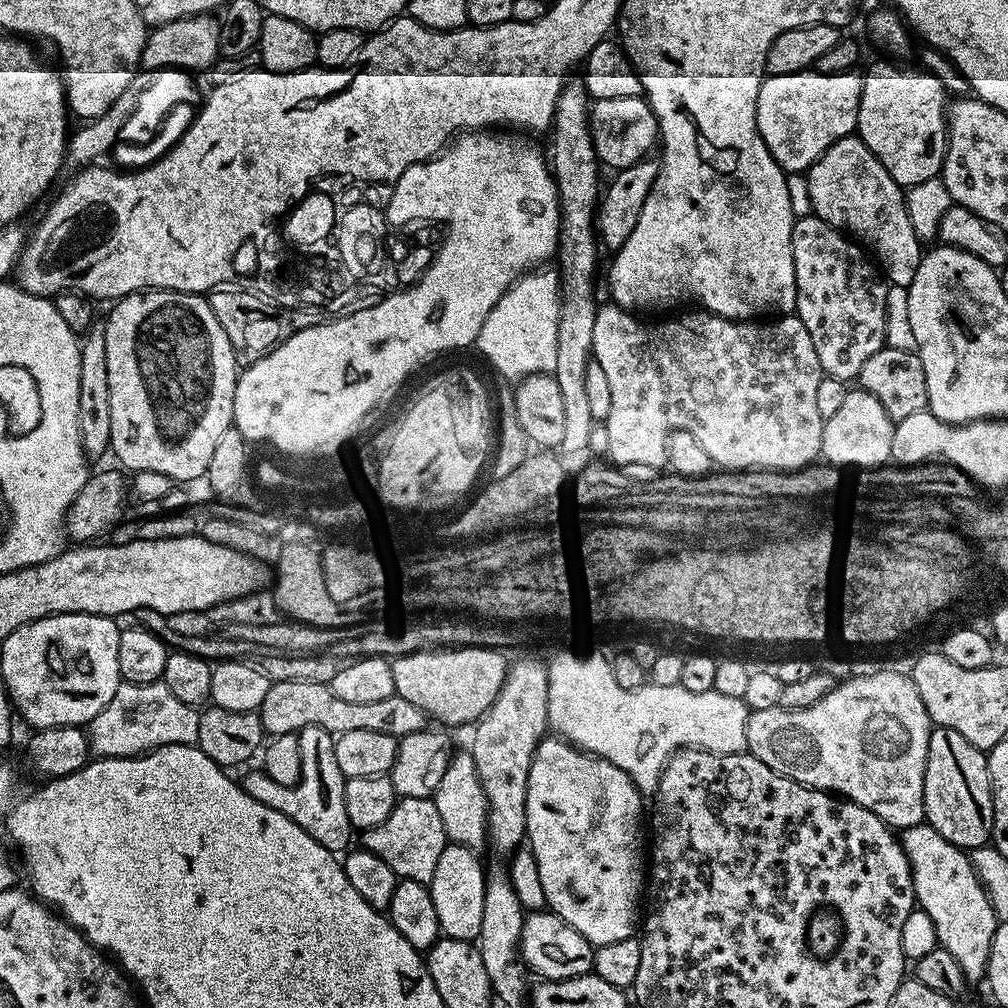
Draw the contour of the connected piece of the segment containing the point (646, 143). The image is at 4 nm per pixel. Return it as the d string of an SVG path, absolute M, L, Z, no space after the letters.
M642 96L593 101L589 107L589 124L598 161L616 172L645 159L659 141L657 118L647 99Z

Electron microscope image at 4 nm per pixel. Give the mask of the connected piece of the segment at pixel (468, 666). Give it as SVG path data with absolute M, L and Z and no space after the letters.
M453 648L415 652L391 661L396 695L414 702L425 717L444 724L475 725L488 707L498 698L508 676L510 660L495 648Z

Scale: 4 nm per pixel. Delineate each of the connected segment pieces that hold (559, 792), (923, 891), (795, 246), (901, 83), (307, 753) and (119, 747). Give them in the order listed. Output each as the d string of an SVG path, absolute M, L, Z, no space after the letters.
M545 738L540 741L534 754L534 762L530 766L530 782L526 786L526 844L530 849L530 855L538 866L538 878L542 878L542 894L545 905L558 918L562 918L582 938L586 938L593 946L609 944L610 942L622 942L626 938L636 936L638 925L642 920L642 908L640 912L640 895L646 892L646 840L640 837L640 831L646 828L646 808L644 812L645 797L641 796L636 783L627 776L618 766L612 765L610 761L603 760L591 753L581 751L564 738Z
M926 822L903 829L899 841L910 862L917 905L930 914L930 922L934 922L937 945L954 954L958 966L962 966L965 981L983 981L998 921L988 892L972 869L969 853L946 842L946 838Z
M815 214L799 217L793 223L792 253L796 271L795 315L799 316L802 326L810 330L810 342L814 342L814 351L818 353L820 371L824 376L833 376L845 382L855 381L862 366L866 366L870 357L885 347L886 294L889 285L869 253L855 239L849 238L838 228L832 228Z
M899 63L872 64L864 76L856 132L861 142L886 166L890 178L907 190L941 175L948 149L948 106L944 84L928 72L899 68Z
M310 726L302 729L298 735L302 754L300 781L294 786L281 786L262 770L256 770L242 777L244 792L250 794L250 798L262 802L262 806L270 806L270 810L278 810L278 814L286 814L290 822L302 826L302 830L306 830L306 834L310 834L310 838L314 838L314 842L321 844L326 851L333 854L343 853L349 847L347 844L352 840L354 829L350 818L346 818L344 797L346 778L338 766L333 733L322 730L318 726Z
M121 682L114 698L87 725L88 743L97 757L142 756L167 744L195 744L200 712L193 705L178 702L162 682L130 684Z

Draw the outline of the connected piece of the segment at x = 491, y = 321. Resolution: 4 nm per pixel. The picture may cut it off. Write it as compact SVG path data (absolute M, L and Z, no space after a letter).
M533 270L520 277L486 314L475 347L501 372L501 377L519 382L536 372L555 373L558 362L560 278L555 271Z

